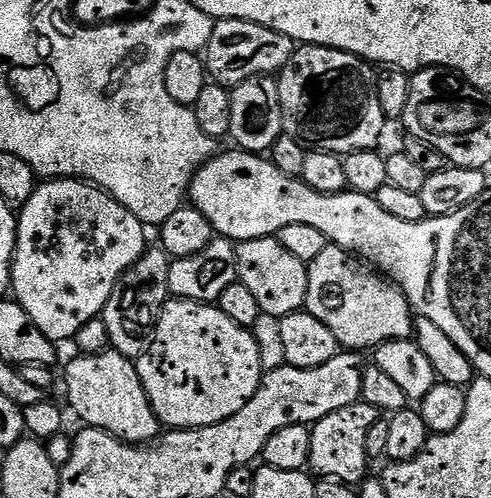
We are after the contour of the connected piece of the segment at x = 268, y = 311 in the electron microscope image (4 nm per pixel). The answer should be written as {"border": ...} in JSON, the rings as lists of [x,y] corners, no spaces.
{"border":[[[273,236],[265,238],[253,238],[252,240],[238,241],[235,253],[237,254],[237,270],[239,271],[238,283],[247,287],[257,298],[257,306],[261,306],[264,316],[285,317],[300,311],[307,303],[307,265],[301,262],[301,258],[293,258],[285,246],[281,246],[279,239]]]}

